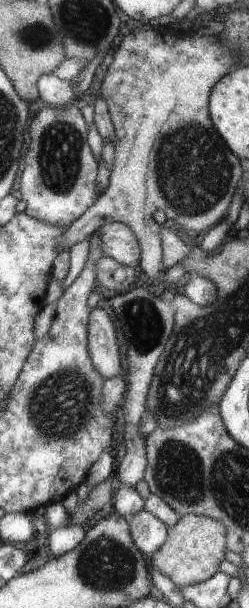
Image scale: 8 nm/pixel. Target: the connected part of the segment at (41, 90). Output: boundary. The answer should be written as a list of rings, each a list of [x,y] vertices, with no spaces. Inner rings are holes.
[[[53,74],[41,75],[35,83],[37,95],[47,105],[63,107],[73,101],[77,102],[77,92],[71,81],[61,79]],[[74,99],[74,100],[73,100]]]

